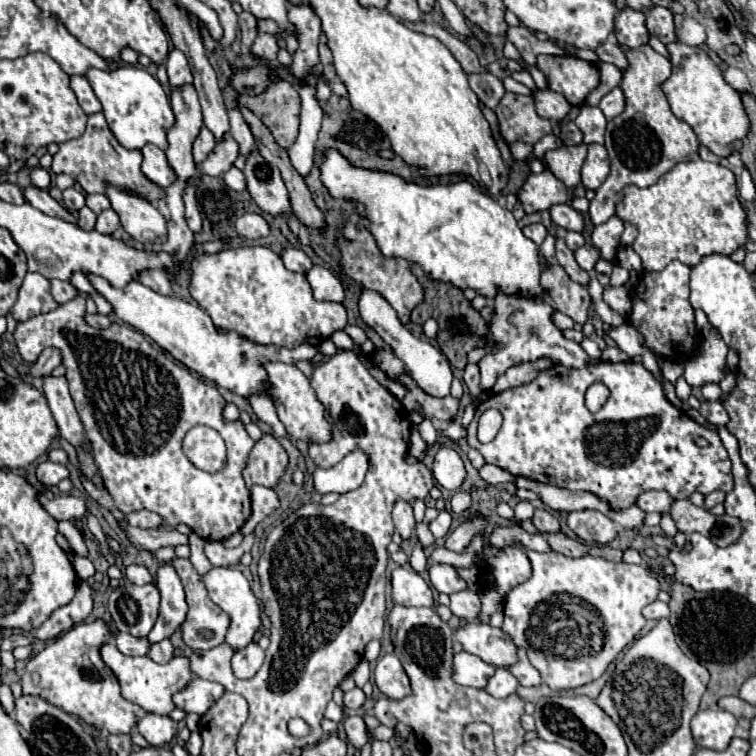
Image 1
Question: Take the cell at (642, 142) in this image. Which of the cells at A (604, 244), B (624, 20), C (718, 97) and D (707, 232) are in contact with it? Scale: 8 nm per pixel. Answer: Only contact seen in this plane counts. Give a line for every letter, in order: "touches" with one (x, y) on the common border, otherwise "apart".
A: touches (605, 221)
B: touches (631, 47)
C: touches (671, 107)
D: touches (650, 184)

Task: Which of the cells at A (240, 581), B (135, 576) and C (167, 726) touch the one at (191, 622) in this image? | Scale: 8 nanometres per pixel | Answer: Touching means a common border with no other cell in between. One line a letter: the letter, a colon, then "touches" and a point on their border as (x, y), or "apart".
A: touches (217, 606)
B: apart
C: apart

